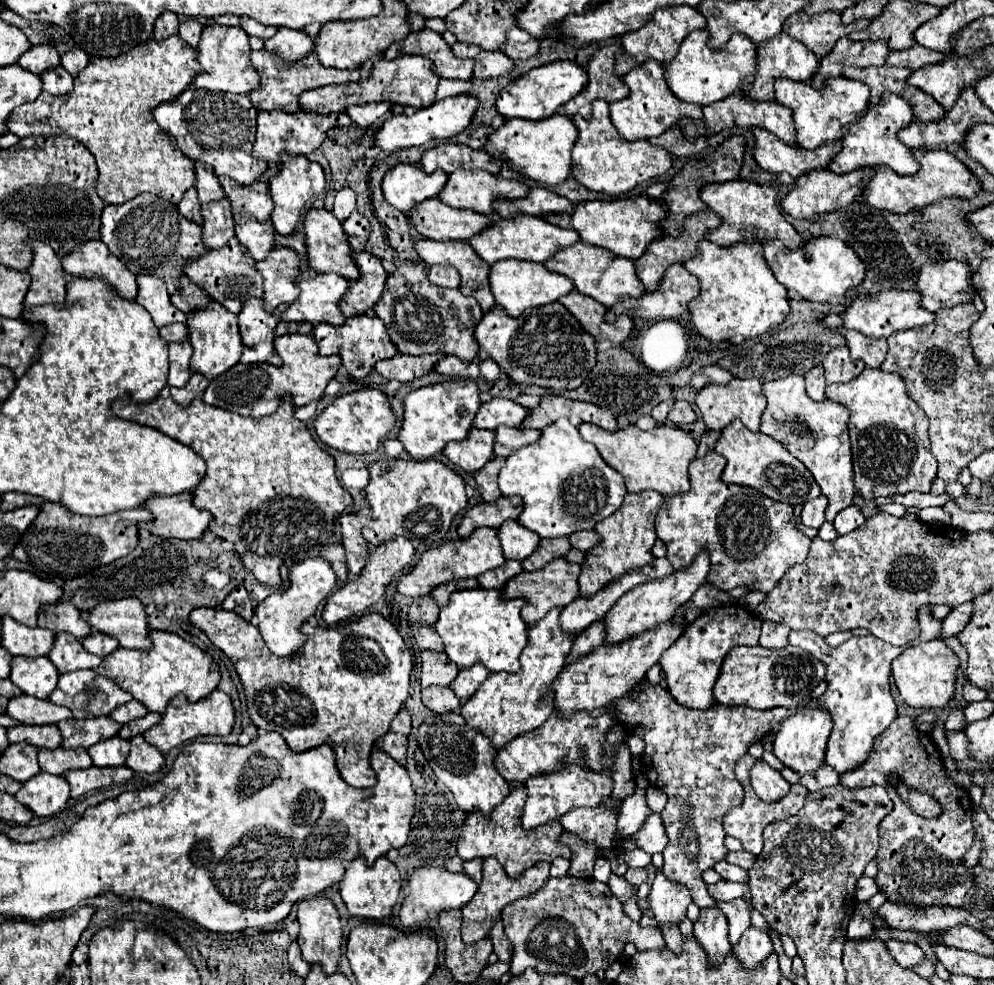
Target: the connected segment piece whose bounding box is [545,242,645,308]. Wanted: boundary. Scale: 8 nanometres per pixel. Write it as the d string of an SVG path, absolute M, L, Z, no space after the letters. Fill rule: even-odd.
M577 242L569 248L559 250L555 256L551 256L545 262L545 268L549 272L557 272L557 274L563 274L563 276L571 278L577 292L595 298L597 302L601 302L607 308L615 306L619 300L623 300L627 296L639 298L645 292L641 280L635 274L635 264L631 260L619 258L613 252L607 252L603 248L593 248L591 244L583 244L583 242Z

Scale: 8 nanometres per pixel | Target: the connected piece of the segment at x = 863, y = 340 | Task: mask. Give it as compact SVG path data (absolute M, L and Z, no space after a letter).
M821 314L819 324L823 324L823 326L827 326L827 328L845 336L847 346L851 348L853 360L861 358L865 362L865 366L869 366L869 368L879 368L883 364L883 360L887 356L887 340L885 338L883 340L873 340L873 338L863 336L861 332L855 332L855 330L847 330L847 328L841 328L841 326L833 328L825 322L825 318L827 318L827 314Z

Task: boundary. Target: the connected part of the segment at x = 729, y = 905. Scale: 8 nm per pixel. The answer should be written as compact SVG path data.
M739 898L729 902L717 902L717 908L721 908L729 920L729 940L731 940L731 946L735 946L741 934L751 926L749 904L745 902L745 898Z

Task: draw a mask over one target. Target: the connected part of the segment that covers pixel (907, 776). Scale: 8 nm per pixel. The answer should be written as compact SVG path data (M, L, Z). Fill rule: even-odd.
M897 716L887 732L879 734L873 744L873 752L869 754L863 766L839 774L839 784L845 788L863 788L863 786L879 785L885 787L893 800L893 812L881 820L879 824L879 852L877 852L877 886L887 894L889 900L905 900L917 906L955 906L963 908L973 902L971 878L965 868L959 864L961 856L971 848L975 830L973 830L973 806L969 802L969 792L957 786L951 778L947 778L947 770L943 766L943 758L937 746L923 746L923 736L913 726L909 716ZM895 772L905 784L931 794L941 806L943 812L937 818L925 820L913 814L907 806L903 806L901 798L895 794L893 786L887 784L887 774Z

